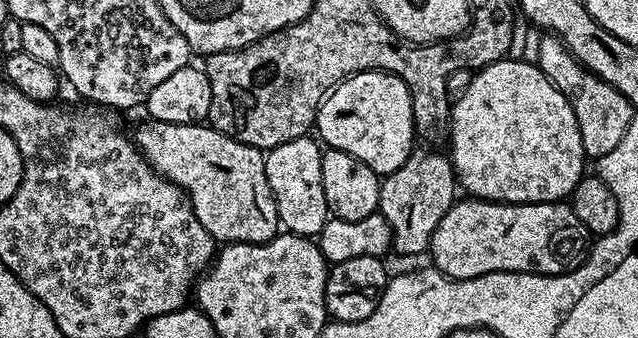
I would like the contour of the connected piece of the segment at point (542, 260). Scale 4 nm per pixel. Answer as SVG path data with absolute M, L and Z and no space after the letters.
M459 198L441 218L431 239L430 263L450 280L477 278L490 272L532 272L561 276L573 272L589 251L589 233L570 203L496 204L493 200Z

